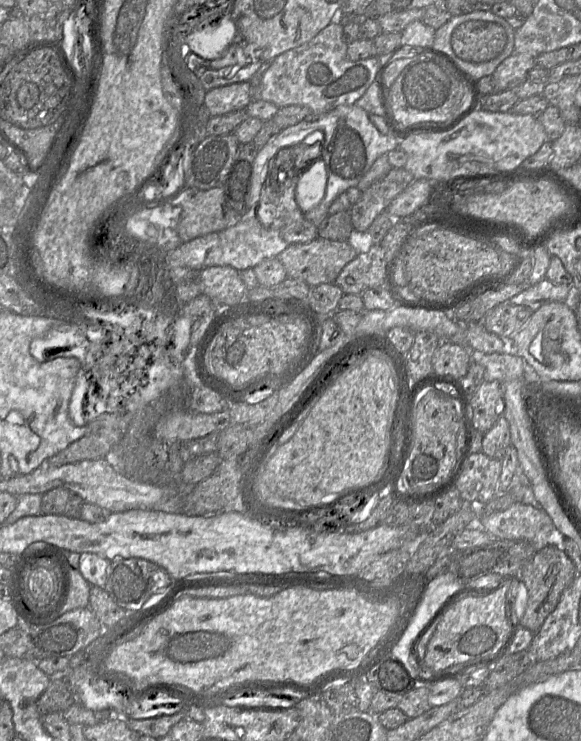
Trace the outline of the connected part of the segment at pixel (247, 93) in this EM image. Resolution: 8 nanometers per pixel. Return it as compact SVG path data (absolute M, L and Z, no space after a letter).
M237 82L206 91L205 106L210 116L246 109L252 101L250 82Z

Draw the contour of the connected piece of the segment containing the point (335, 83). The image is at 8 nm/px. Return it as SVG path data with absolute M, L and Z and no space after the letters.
M340 13L336 20L332 21L309 42L288 50L272 60L260 81L259 99L271 102L279 108L289 105L304 106L309 108L312 113L323 113L338 106L355 104L376 80L380 63L378 56L358 61L348 59L348 43L343 34L343 22L345 20L346 17Z

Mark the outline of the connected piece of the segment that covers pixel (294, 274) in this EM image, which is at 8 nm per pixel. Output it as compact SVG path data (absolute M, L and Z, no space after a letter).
M317 237L306 243L290 244L278 255L287 277L300 279L310 287L334 283L344 266L357 256L346 241Z

